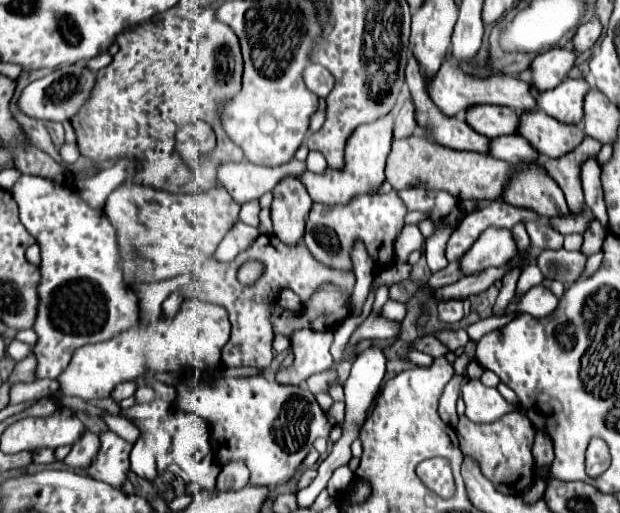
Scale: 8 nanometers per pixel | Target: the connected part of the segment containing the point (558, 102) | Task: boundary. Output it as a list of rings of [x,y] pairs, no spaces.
[[[566,78],[556,90],[538,94],[538,108],[566,124],[580,124],[584,120],[584,94],[592,86],[584,78]]]

